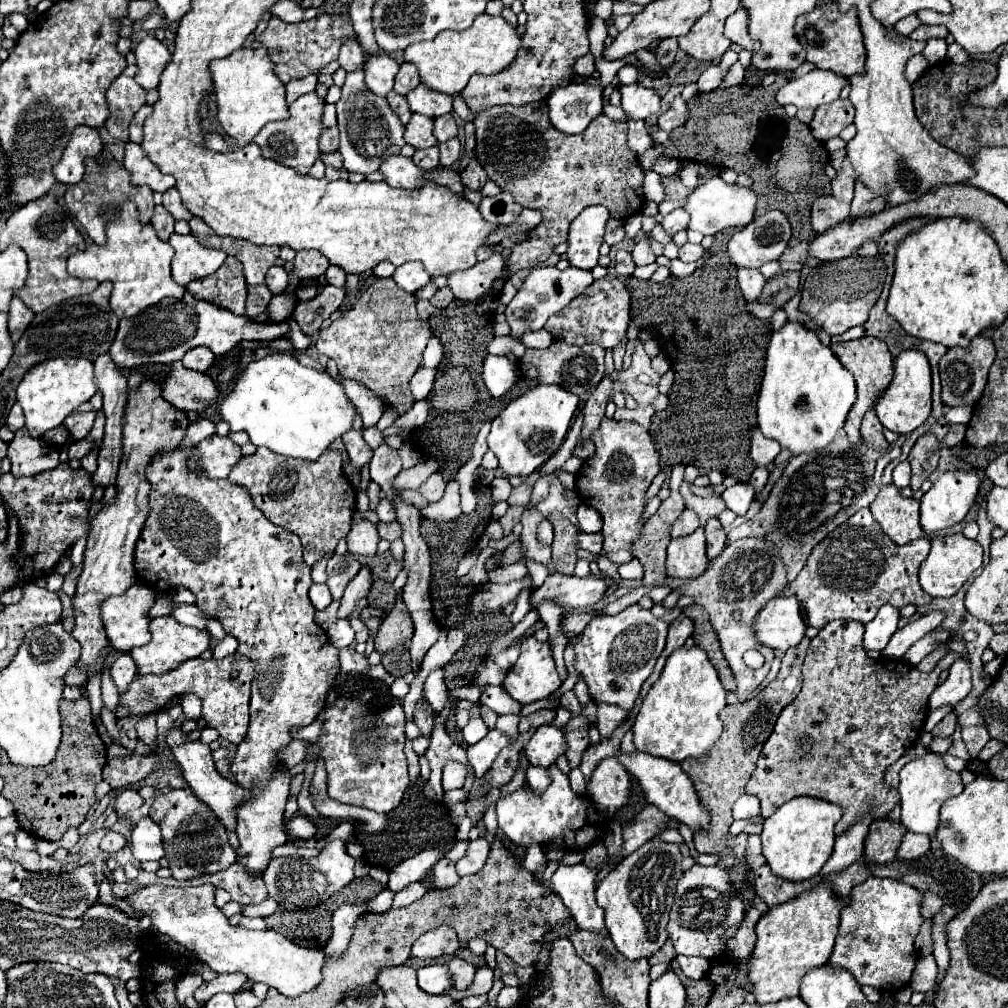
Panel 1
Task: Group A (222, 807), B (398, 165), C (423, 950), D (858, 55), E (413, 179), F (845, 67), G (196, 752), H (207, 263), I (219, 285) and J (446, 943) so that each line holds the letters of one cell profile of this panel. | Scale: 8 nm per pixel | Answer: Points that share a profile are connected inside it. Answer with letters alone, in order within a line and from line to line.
A G
B E
C J
D F
H
I

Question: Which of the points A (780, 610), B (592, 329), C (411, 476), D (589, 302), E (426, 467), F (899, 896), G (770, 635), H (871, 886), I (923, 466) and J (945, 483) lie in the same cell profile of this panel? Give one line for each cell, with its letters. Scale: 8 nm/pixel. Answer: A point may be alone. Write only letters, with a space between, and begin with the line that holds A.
A G
B D
C E
F H
I
J

